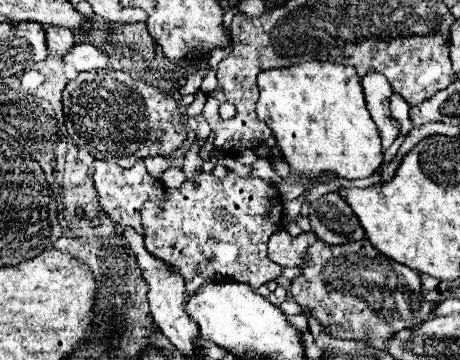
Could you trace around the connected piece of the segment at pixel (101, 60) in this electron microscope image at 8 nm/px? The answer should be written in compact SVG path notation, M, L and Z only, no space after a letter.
M78 43L66 55L62 55L62 61L74 65L76 71L98 71L98 69L106 67L108 53L96 49L94 45Z

